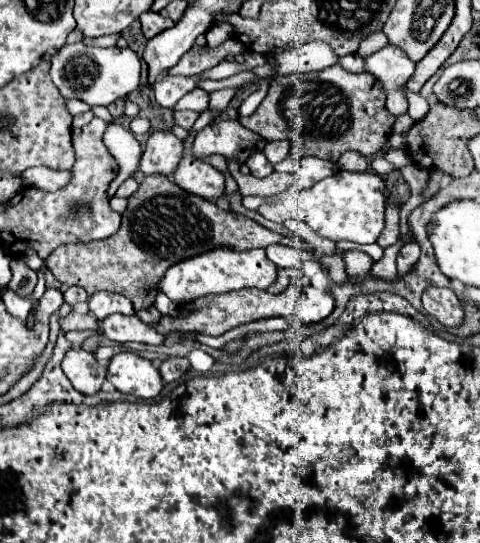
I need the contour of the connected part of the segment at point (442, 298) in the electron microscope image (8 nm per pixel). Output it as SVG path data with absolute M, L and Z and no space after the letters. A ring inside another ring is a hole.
M428 287L422 295L424 311L438 319L442 325L460 325L464 311L462 305L452 289L442 289L442 287Z

